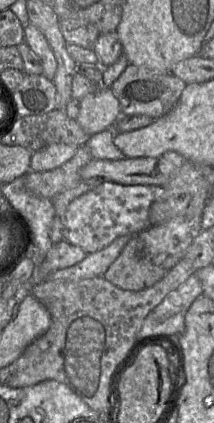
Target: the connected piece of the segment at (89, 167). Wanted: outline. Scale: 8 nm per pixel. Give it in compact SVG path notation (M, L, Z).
M139 157L125 158L121 160L92 159L81 169L81 178L79 184L69 190L66 190L52 200L55 208L50 239L53 244L64 240L65 216L69 204L77 197L90 191L104 182L114 182L122 185L156 185L165 186L174 172L174 165L164 157Z

